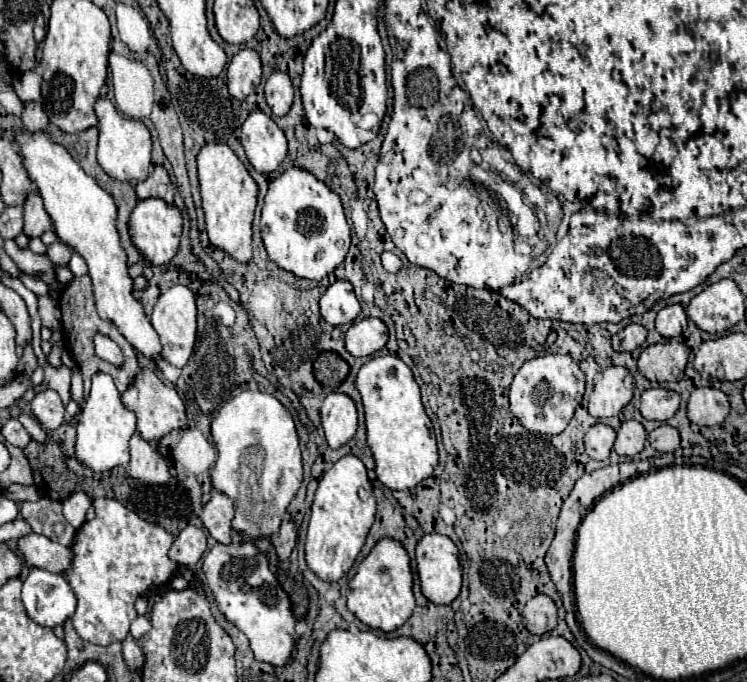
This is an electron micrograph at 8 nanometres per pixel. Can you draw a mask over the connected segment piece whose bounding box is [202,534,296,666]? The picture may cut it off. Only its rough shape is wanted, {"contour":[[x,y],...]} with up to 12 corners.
{"contour":[[252,542],[214,544],[202,570],[254,658],[284,666],[296,620]]}

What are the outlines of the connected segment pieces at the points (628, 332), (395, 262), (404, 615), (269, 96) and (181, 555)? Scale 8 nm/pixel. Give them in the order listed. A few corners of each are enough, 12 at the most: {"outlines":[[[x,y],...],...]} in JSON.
{"outlines":[[[628,324],[612,336],[616,352],[632,352],[646,342],[646,328]],[[382,252],[382,266],[396,274],[402,262],[392,252]],[[384,538],[350,580],[348,610],[382,632],[414,610],[410,558]],[[272,72],[264,96],[274,116],[286,116],[294,96],[290,76]],[[186,526],[170,548],[178,566],[194,566],[206,550],[206,534]]]}

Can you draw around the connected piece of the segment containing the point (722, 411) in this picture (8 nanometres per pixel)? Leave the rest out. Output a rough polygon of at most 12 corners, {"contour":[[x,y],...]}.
{"contour":[[696,388],[688,418],[716,426],[730,412],[728,396],[718,388]]}

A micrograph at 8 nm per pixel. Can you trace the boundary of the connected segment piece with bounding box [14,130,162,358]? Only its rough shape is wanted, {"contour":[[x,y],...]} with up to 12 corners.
{"contour":[[14,130],[96,306],[144,356],[158,334],[132,294],[116,204],[64,146]]}

